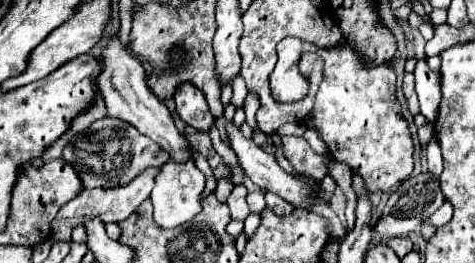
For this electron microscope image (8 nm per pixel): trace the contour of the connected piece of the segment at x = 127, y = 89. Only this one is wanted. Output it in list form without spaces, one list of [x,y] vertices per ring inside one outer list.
[[[118,34],[102,48],[102,72],[96,80],[102,98],[106,102],[108,108],[108,116],[112,118],[120,118],[124,122],[128,122],[130,126],[134,126],[140,134],[152,138],[158,146],[162,146],[166,152],[170,152],[170,158],[174,160],[188,160],[192,158],[188,148],[186,138],[176,130],[174,120],[170,110],[150,92],[150,88],[146,86],[146,70],[142,68],[142,64],[124,48],[124,44],[120,42]]]

